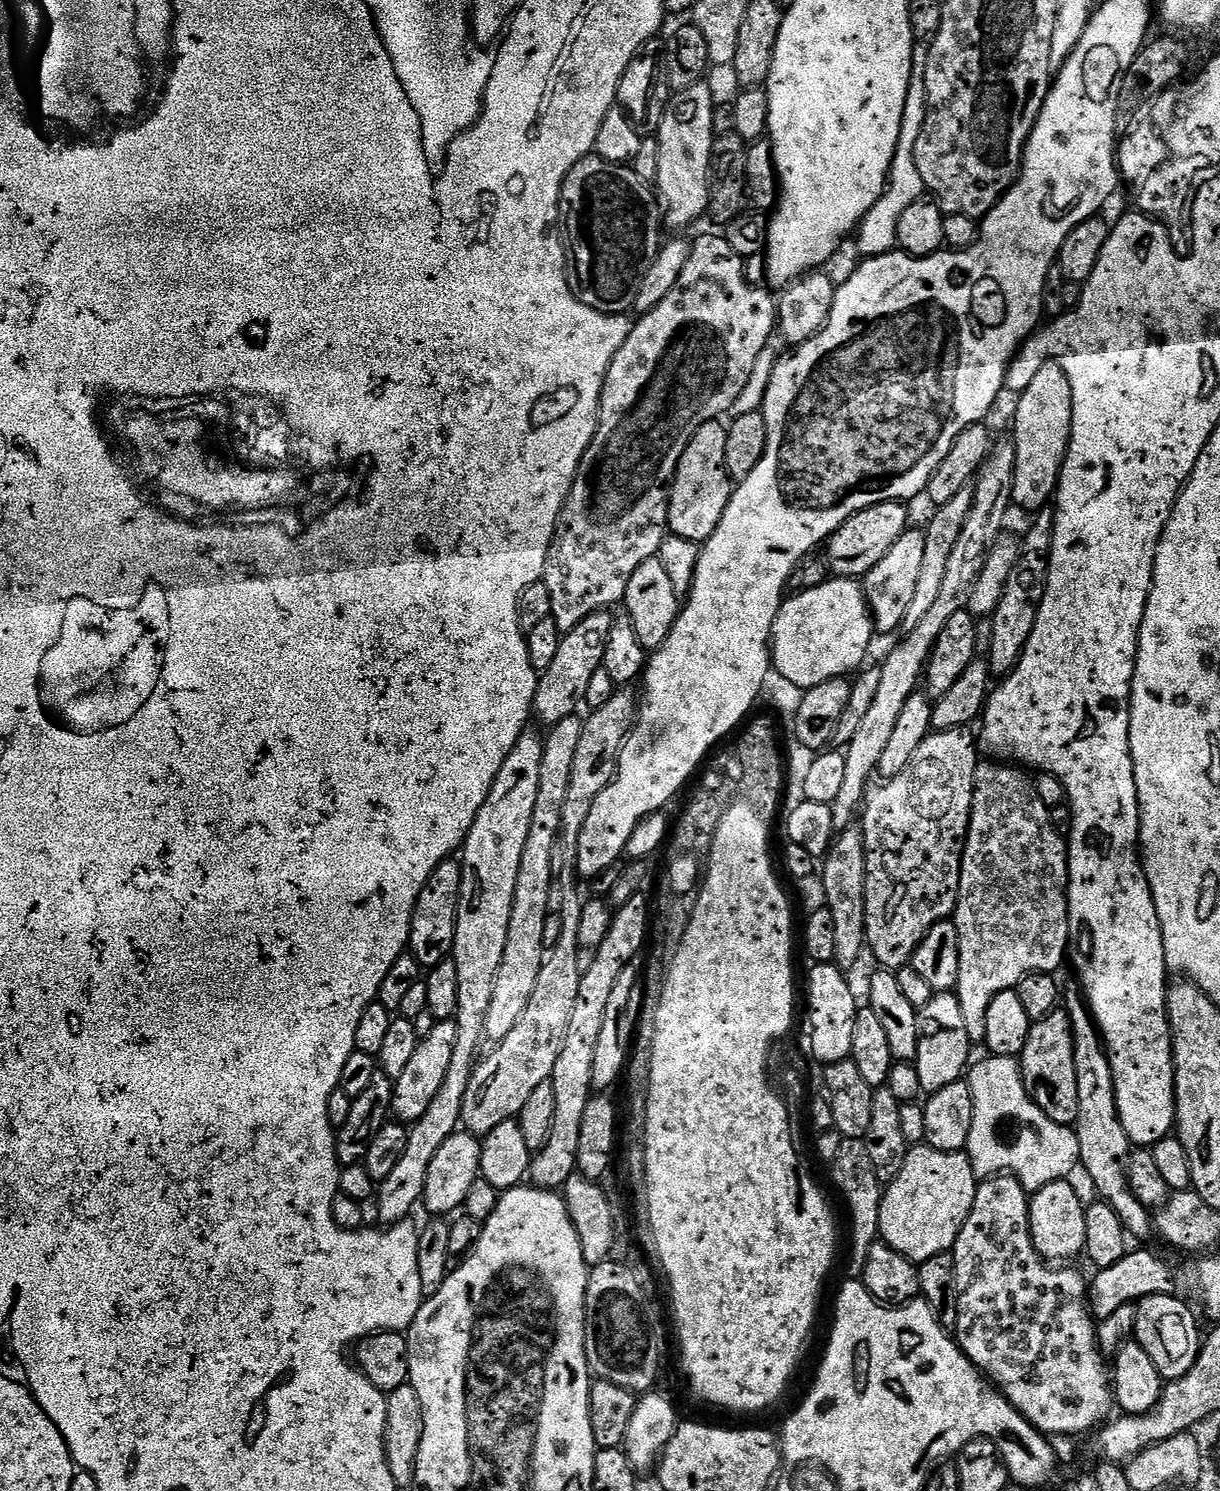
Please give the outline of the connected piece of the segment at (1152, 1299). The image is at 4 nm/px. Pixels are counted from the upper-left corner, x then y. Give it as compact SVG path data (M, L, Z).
M1179 1295L1147 1296L1139 1301L1135 1339L1148 1351L1165 1381L1180 1380L1196 1364L1202 1347L1202 1332L1196 1325L1196 1316L1179 1300Z

